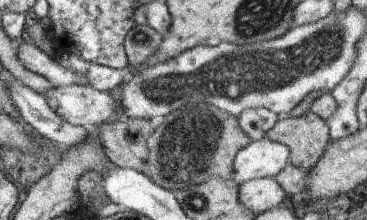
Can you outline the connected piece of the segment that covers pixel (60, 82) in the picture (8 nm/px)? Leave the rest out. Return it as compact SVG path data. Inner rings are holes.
M27 40L17 45L17 57L24 68L45 76L56 87L89 84L86 75L63 68L52 57L46 55L37 45Z

